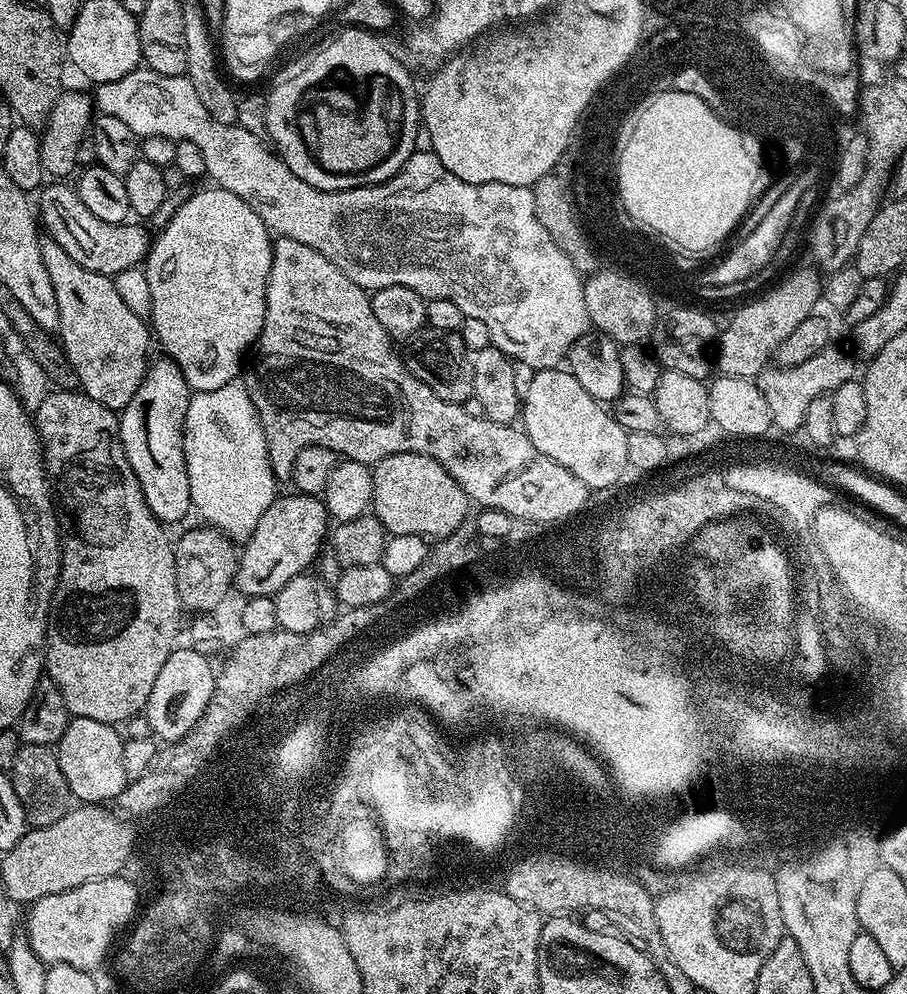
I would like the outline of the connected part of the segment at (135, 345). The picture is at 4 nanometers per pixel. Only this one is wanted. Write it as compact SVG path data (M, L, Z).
M41 239L40 250L58 302L58 343L73 368L79 391L94 402L102 402L102 406L123 410L138 394L150 363L149 325L122 302L113 277L78 266L53 240Z

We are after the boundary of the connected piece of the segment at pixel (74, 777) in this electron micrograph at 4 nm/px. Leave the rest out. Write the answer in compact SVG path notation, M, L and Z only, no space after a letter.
M72 716L69 719L60 743L55 745L54 751L58 758L58 766L62 766L62 774L66 777L66 786L70 786L73 797L80 804L104 806L109 802L119 801L120 795L129 783L122 762L124 741L125 737L106 722L94 722L94 718L81 716Z

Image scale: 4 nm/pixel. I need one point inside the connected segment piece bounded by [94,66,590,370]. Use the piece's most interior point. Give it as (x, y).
(481, 246)

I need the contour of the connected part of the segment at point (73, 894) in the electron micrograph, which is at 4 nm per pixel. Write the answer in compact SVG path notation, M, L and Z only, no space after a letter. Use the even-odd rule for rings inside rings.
M121 874L98 878L62 894L46 894L33 900L27 909L26 935L34 954L38 954L48 966L69 964L83 972L96 970L107 956L109 959L118 937L138 915L136 888L126 877Z

